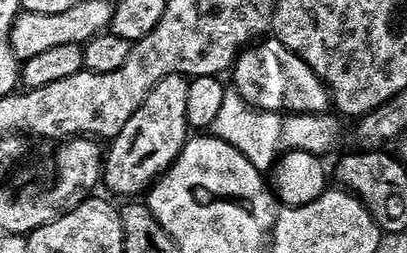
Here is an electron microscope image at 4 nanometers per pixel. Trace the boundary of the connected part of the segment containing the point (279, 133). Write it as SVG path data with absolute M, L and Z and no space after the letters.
M227 94L220 106L220 114L216 114L216 122L213 124L212 132L219 140L228 142L234 149L240 150L245 157L250 159L252 166L256 166L260 170L268 170L279 159L280 153L300 151L314 155L327 155L326 152L330 151L340 138L340 126L331 116L333 115L295 115L282 117L276 112L259 111L257 108L246 104L238 95Z

